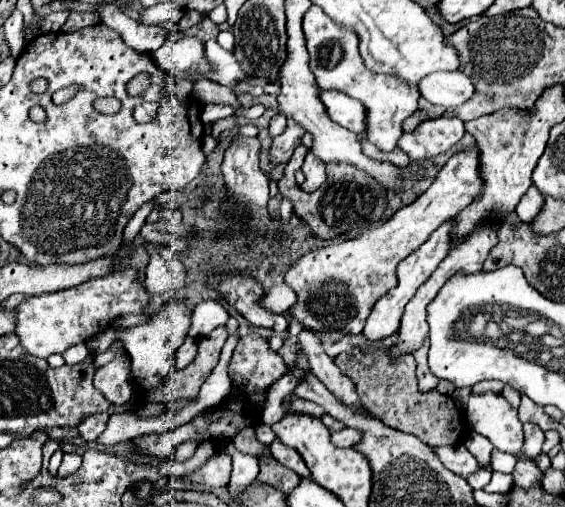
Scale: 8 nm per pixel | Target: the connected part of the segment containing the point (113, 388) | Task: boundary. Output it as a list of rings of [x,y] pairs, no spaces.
[[[125,352],[117,354],[111,362],[97,368],[93,386],[103,392],[103,396],[113,404],[127,404],[133,396],[133,388],[129,384],[131,364]]]

